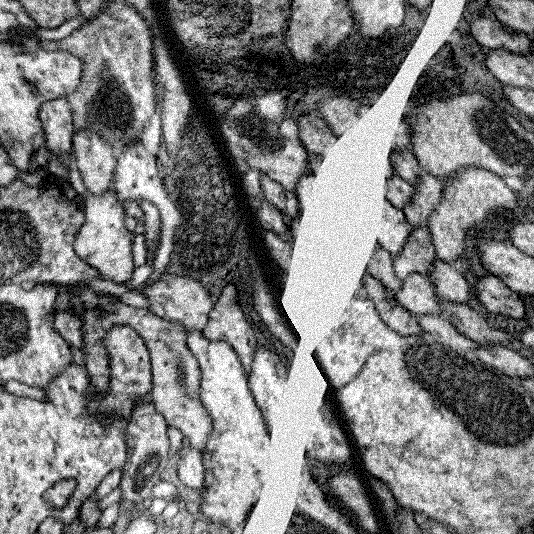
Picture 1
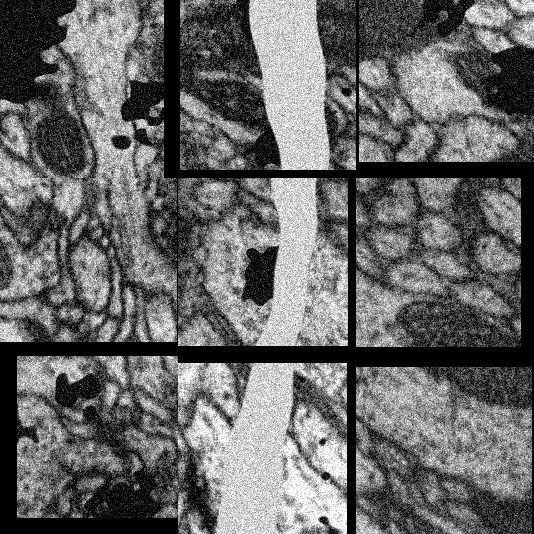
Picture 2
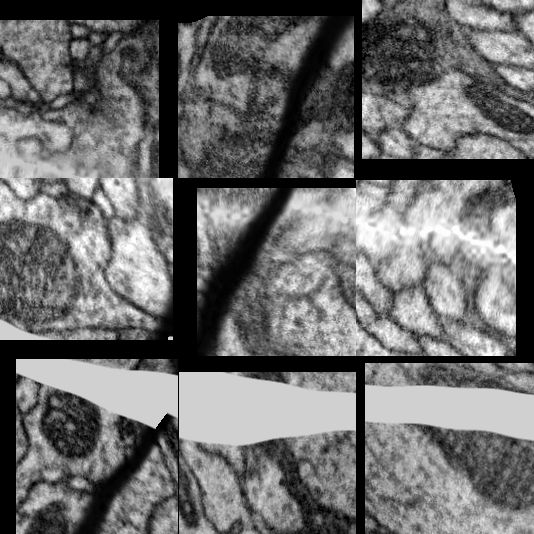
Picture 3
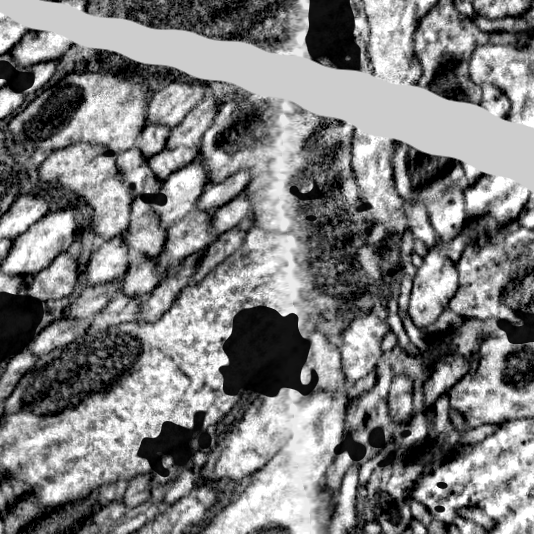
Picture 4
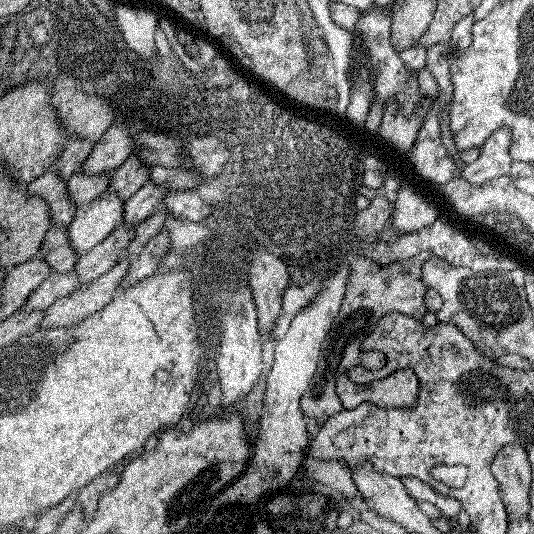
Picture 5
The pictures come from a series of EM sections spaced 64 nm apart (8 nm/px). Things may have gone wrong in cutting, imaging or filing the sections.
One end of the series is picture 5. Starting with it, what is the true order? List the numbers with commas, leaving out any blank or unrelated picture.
5, 3, 1, 4, 2

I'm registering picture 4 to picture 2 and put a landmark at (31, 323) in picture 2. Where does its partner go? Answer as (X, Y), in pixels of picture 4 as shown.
(487, 345)

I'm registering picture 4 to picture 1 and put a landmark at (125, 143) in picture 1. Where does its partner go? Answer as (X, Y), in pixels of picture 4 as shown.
(417, 186)

